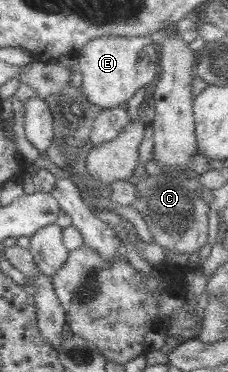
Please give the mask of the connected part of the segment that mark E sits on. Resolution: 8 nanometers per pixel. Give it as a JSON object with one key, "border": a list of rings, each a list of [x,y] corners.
{"border":[[[107,36],[93,38],[77,50],[76,68],[81,73],[80,90],[90,104],[104,109],[125,107],[127,101],[155,78],[159,52],[145,36]]]}

